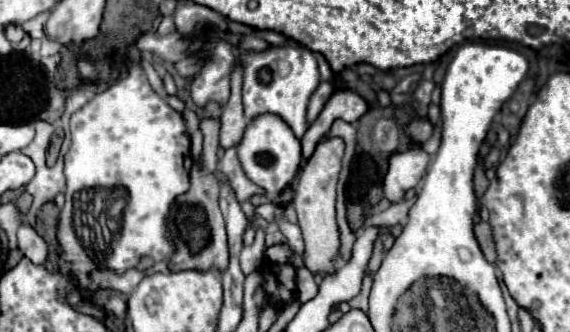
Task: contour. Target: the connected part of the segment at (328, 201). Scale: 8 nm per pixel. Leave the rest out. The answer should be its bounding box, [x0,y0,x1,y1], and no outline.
[294,137,344,273]

